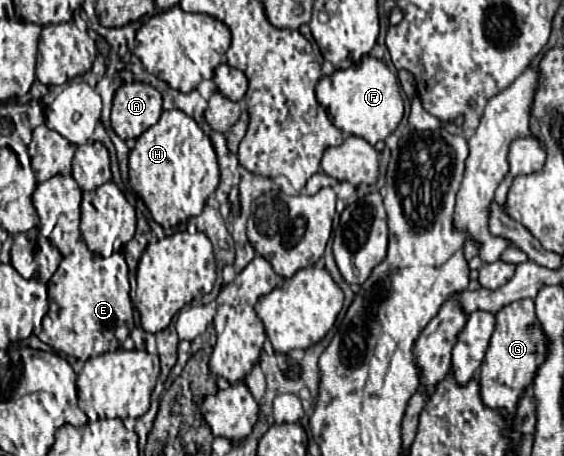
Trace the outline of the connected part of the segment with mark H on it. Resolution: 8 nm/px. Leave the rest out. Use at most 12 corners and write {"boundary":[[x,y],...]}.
{"boundary":[[178,109],[136,139],[132,189],[166,231],[220,181],[208,135]]}

